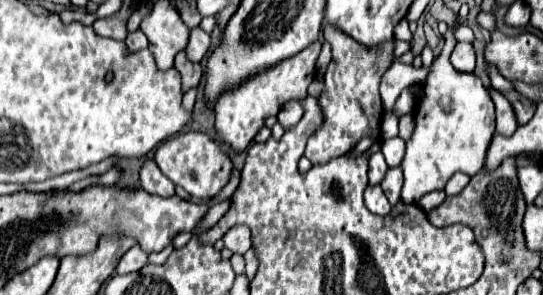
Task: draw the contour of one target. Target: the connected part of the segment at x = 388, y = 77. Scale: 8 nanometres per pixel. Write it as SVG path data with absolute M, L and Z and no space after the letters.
M394 60L386 70L386 74L382 76L382 84L380 84L380 96L382 96L384 108L392 110L394 100L400 96L402 88L412 86L414 82L424 82L426 74L428 74L426 68L414 68L410 64L402 64Z

